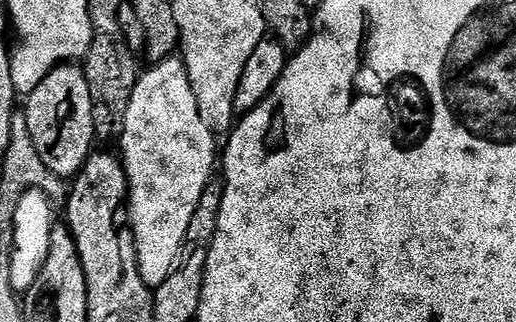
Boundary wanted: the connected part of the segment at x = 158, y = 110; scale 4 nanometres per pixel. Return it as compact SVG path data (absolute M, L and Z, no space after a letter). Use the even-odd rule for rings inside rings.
M172 55L156 60L152 69L144 68L139 81L133 87L129 107L125 111L123 132L117 145L123 148L121 160L127 172L129 190L129 224L135 237L135 254L139 274L148 287L157 287L169 279L181 261L185 249L189 223L201 203L201 195L212 184L211 172L217 169L216 134L201 123L201 111L197 111L197 95L189 83L187 68L182 56Z

